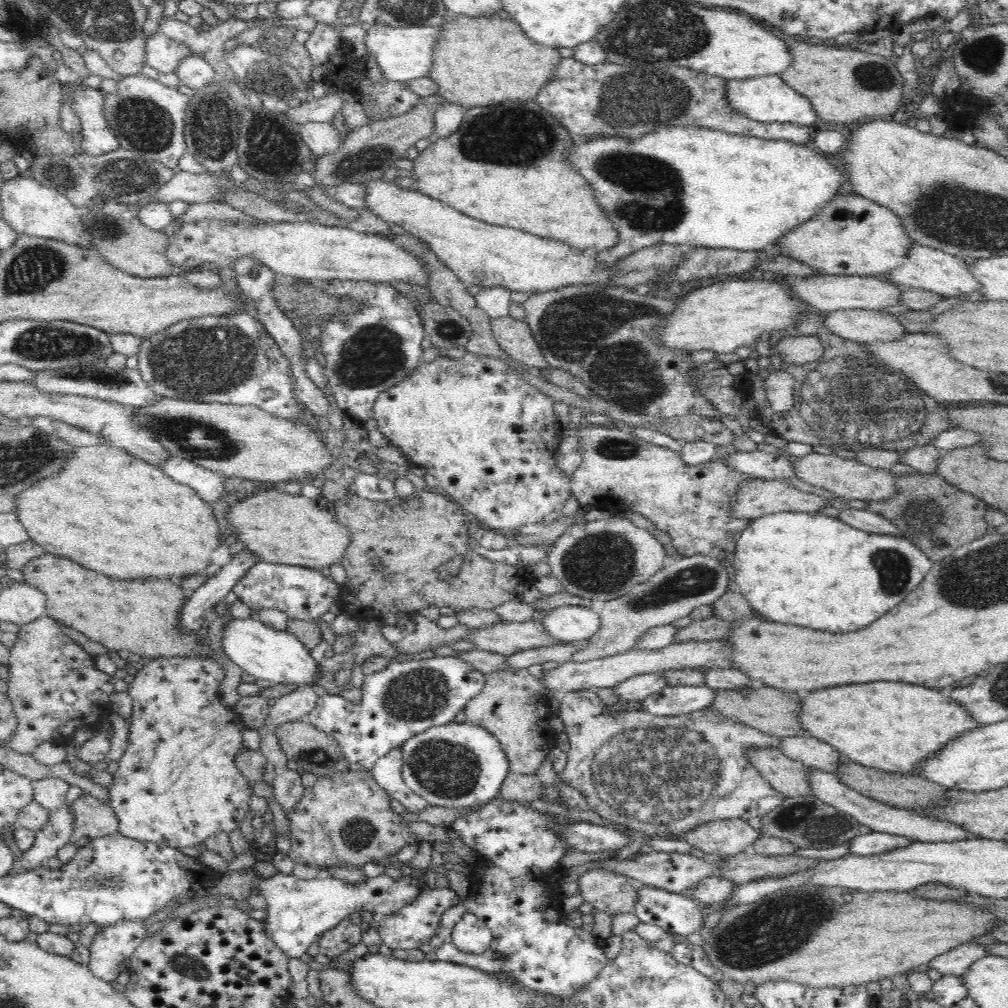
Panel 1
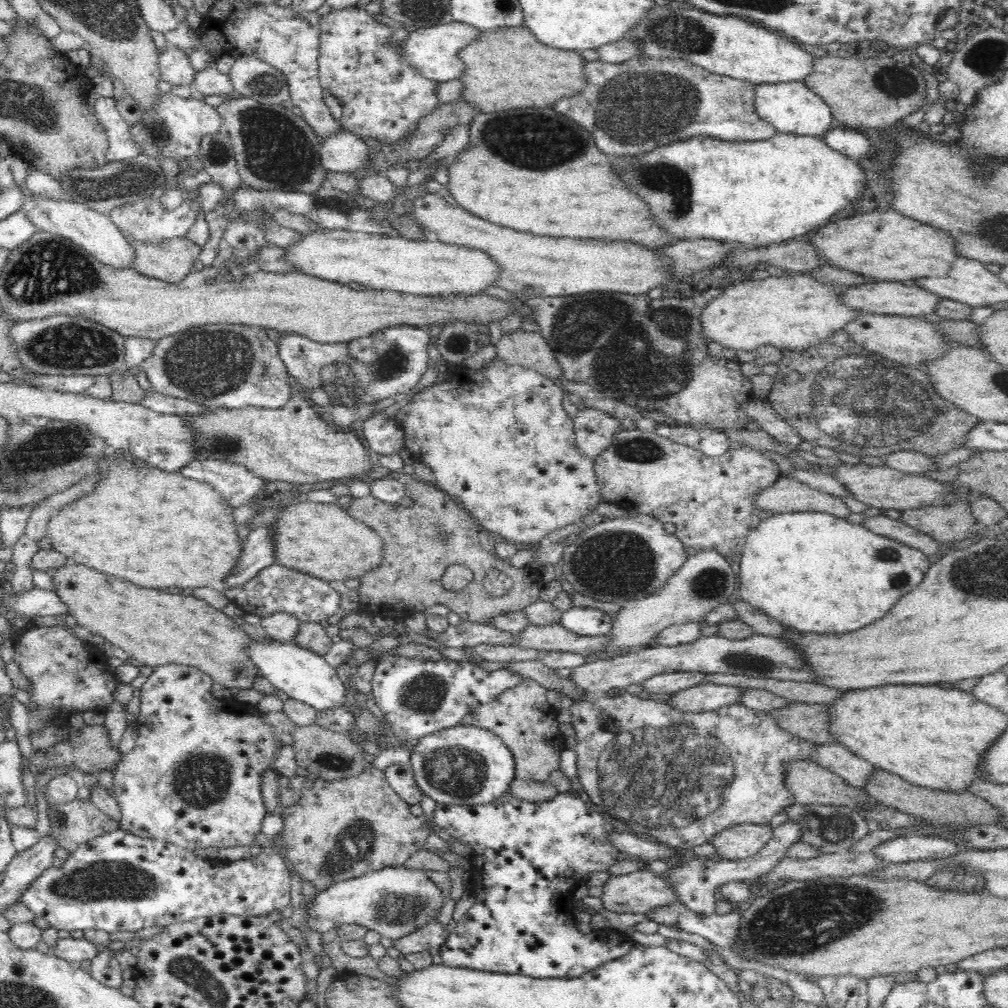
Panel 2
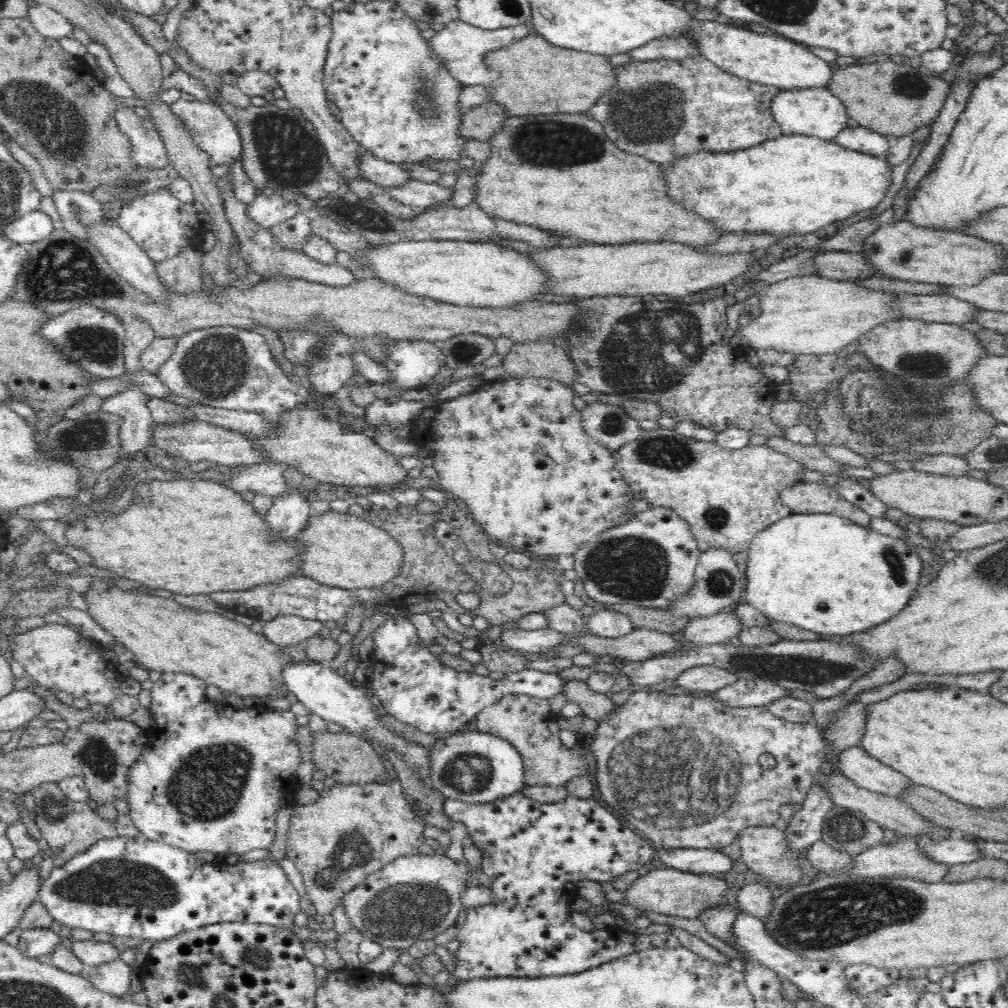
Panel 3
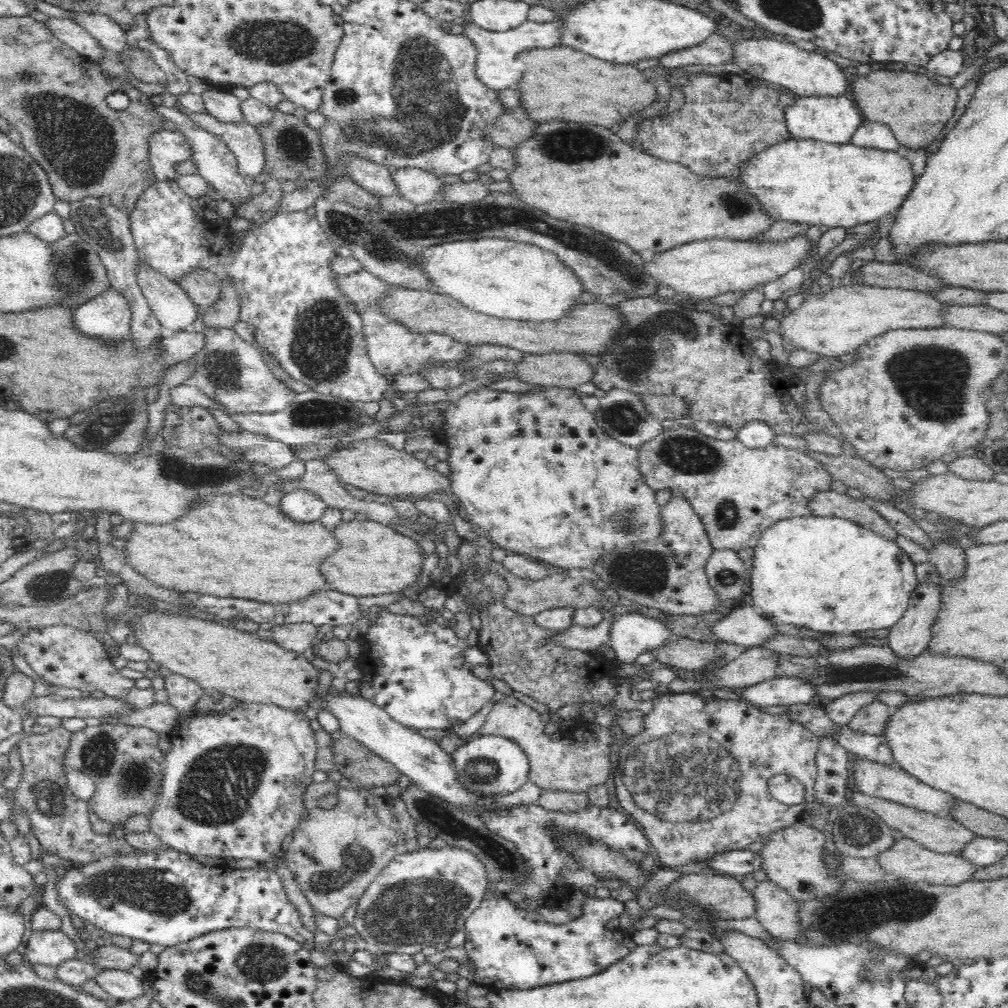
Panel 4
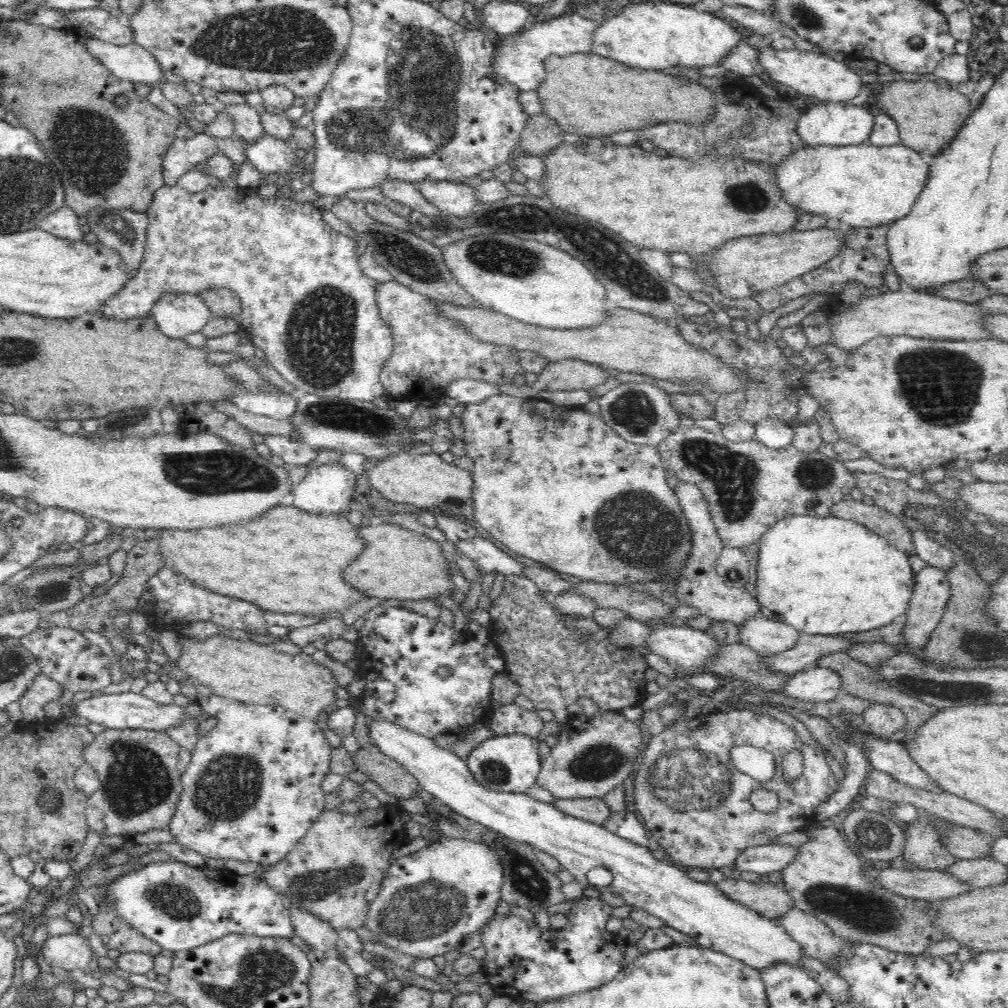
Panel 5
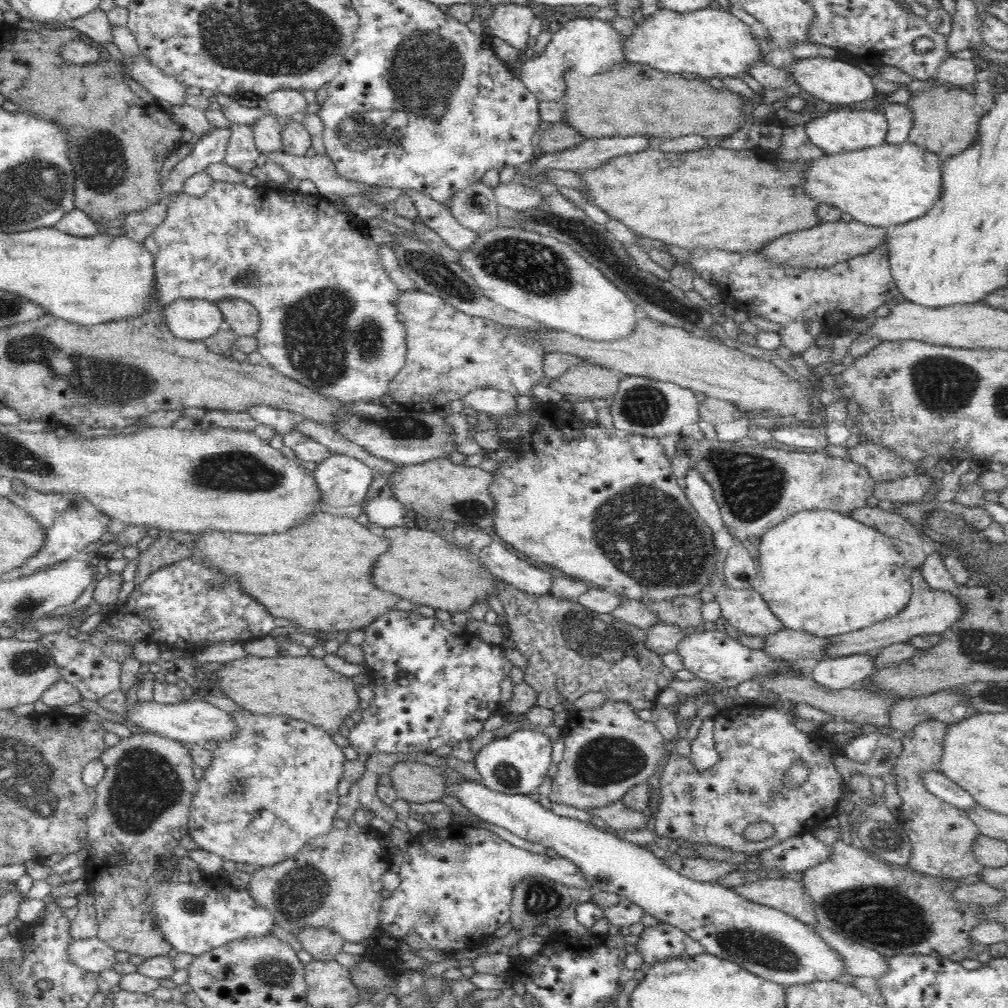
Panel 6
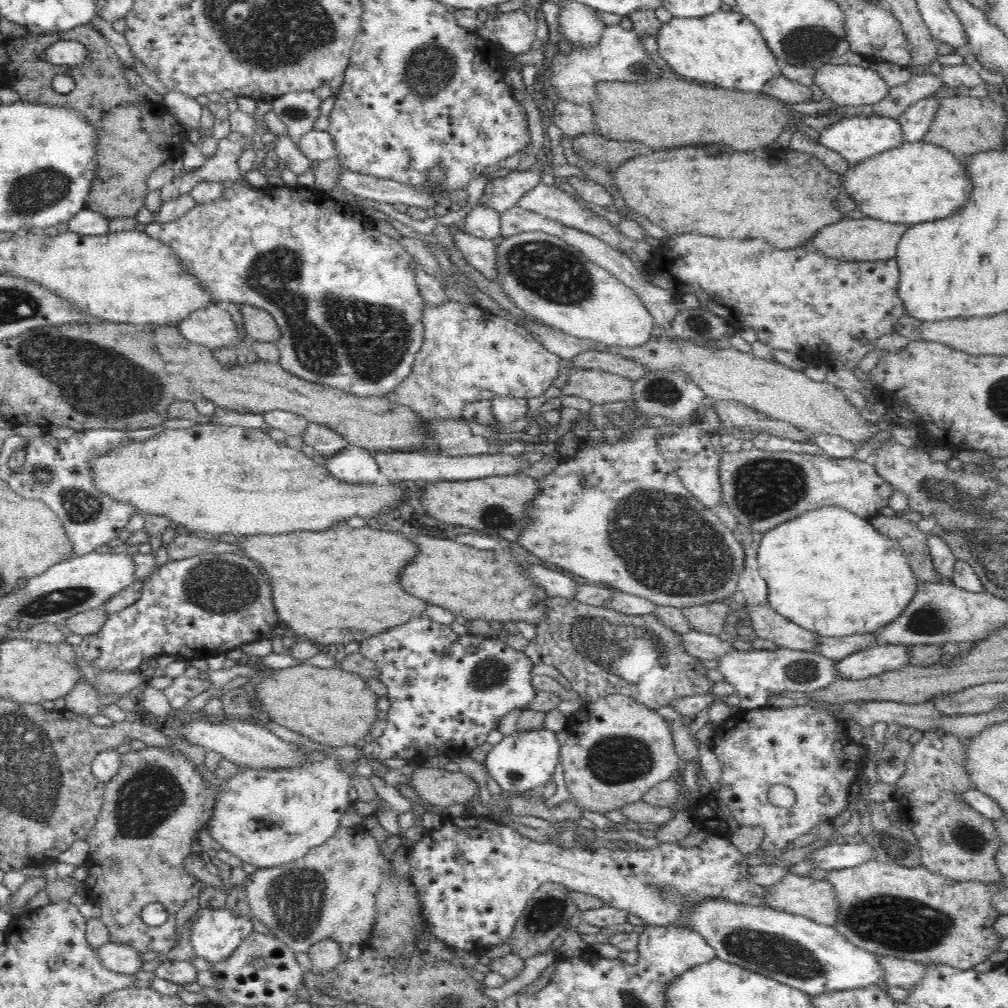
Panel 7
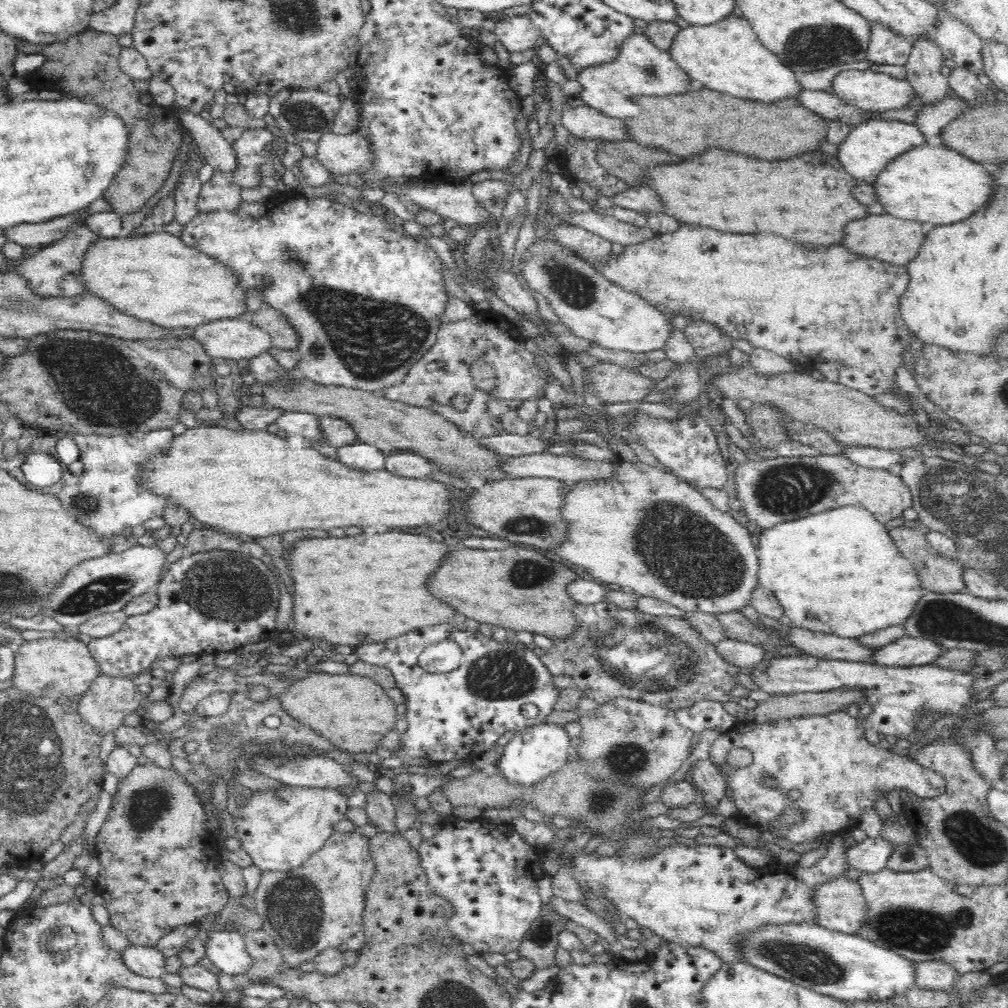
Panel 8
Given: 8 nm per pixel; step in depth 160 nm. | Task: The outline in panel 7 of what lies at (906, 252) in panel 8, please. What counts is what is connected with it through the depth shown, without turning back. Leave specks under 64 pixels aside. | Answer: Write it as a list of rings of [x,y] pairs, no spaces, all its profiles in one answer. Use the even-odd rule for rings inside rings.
[[[868,216],[861,219],[846,217],[840,222],[824,227],[824,230],[820,230],[814,244],[810,244],[814,248],[810,249],[818,249],[824,251],[829,257],[848,261],[887,261],[896,259],[898,245],[909,228],[909,225],[886,222]]]

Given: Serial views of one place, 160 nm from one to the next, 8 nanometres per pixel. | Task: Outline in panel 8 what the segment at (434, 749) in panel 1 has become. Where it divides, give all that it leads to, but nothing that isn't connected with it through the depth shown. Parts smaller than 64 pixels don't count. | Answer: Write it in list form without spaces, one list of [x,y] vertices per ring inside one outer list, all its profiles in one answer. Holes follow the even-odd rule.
[[[540,723],[534,724],[522,732],[515,733],[506,744],[504,752],[498,760],[495,769],[506,775],[512,782],[519,782],[522,785],[531,785],[540,782],[549,774],[556,772],[564,766],[570,756],[570,734],[564,725]]]

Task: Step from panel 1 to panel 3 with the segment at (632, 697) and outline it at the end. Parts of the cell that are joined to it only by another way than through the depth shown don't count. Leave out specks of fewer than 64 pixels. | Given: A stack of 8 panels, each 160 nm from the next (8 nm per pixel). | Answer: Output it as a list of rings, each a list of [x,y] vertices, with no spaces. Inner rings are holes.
[[[700,665],[682,671],[678,678],[674,678],[674,682],[676,686],[685,690],[714,692],[740,679],[740,673],[734,670],[714,665]]]

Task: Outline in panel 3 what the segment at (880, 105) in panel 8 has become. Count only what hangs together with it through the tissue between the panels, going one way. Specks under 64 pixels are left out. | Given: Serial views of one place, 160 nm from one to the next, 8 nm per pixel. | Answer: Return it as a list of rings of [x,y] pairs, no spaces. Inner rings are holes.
[[[713,20],[697,21],[697,26],[684,38],[693,38],[699,44],[700,54],[729,74],[760,84],[777,86],[783,90],[819,89],[832,83],[835,64],[818,58],[804,45],[779,35],[757,34],[742,27],[720,24]],[[697,26],[703,29],[700,33],[694,33]]]

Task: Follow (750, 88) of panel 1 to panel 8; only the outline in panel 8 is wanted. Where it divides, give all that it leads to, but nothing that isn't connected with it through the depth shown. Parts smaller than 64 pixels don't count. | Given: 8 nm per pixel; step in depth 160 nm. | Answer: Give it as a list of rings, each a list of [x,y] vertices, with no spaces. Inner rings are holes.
[[[870,119],[866,124],[851,129],[850,137],[838,146],[837,157],[846,171],[860,182],[874,183],[895,158],[928,143],[923,130],[915,123]]]

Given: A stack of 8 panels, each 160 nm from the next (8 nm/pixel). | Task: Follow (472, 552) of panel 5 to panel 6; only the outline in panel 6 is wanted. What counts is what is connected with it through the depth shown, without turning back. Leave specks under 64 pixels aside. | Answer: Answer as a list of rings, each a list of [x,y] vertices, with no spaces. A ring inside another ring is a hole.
[[[497,544],[484,548],[478,554],[488,569],[497,570],[500,577],[514,588],[536,595],[551,594],[552,578],[556,577],[556,572],[534,567]]]

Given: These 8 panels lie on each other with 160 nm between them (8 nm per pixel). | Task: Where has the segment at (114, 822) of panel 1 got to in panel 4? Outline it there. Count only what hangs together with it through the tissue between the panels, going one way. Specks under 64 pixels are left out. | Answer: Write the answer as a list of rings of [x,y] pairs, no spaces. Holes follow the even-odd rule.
[[[54,726],[49,732],[33,733],[24,737],[18,744],[18,756],[24,765],[21,780],[16,790],[8,790],[6,802],[11,810],[22,810],[30,820],[31,831],[42,847],[42,852],[72,861],[82,866],[112,858],[128,856],[136,849],[126,841],[111,834],[96,834],[91,827],[89,803],[78,798],[68,789],[66,774],[68,748],[74,732],[62,726]]]

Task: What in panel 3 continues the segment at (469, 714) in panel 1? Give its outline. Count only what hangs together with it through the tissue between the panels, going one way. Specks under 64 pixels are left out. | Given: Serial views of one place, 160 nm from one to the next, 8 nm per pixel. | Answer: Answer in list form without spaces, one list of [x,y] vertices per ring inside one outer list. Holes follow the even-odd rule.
[[[505,694],[494,704],[483,708],[466,730],[478,730],[503,738],[516,747],[524,760],[525,784],[529,786],[568,786],[568,782],[590,772],[588,748],[574,750],[564,745],[556,717],[550,711],[547,699],[523,694]]]

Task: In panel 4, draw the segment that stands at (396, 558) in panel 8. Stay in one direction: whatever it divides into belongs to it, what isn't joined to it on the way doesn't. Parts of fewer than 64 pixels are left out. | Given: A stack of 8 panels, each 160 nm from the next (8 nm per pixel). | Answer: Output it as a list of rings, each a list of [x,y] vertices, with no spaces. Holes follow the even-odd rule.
[[[241,495],[238,497],[216,498],[204,506],[197,506],[194,514],[188,518],[181,519],[168,525],[150,525],[145,523],[136,523],[131,531],[131,537],[126,540],[126,550],[122,550],[126,561],[130,563],[132,568],[138,574],[144,576],[152,583],[168,589],[178,590],[180,592],[199,592],[202,594],[211,594],[219,597],[244,598],[256,602],[263,602],[264,604],[288,605],[290,602],[302,602],[304,598],[314,596],[331,590],[330,583],[326,581],[324,573],[320,571],[320,566],[331,558],[338,549],[342,547],[342,542],[336,539],[334,531],[326,528],[320,520],[314,522],[297,522],[294,518],[287,516],[282,510],[281,506],[270,506],[266,502],[262,502],[260,498],[254,496]]]

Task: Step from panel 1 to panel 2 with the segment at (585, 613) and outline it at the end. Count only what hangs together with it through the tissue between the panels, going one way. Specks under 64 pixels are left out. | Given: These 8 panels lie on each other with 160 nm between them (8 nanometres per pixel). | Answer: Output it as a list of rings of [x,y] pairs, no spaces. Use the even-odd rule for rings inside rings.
[[[571,607],[564,612],[561,626],[584,636],[608,635],[615,629],[615,618],[602,610]]]

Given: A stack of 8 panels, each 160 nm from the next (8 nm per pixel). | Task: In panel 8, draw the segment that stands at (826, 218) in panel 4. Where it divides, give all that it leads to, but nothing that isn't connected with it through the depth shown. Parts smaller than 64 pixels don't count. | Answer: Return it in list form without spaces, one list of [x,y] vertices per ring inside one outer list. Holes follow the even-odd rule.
[[[938,142],[918,146],[895,158],[873,184],[876,185],[878,202],[886,212],[900,218],[919,220],[929,228],[968,220],[972,214],[986,208],[994,200],[998,190],[998,181],[994,180],[994,175],[990,176],[984,166]]]

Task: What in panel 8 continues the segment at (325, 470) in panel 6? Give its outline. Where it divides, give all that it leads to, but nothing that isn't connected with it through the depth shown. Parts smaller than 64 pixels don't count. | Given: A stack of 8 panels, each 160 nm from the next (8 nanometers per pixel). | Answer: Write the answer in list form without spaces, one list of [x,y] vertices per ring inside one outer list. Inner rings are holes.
[[[354,442],[337,448],[338,461],[358,470],[380,470],[386,466],[386,454],[368,443]]]

